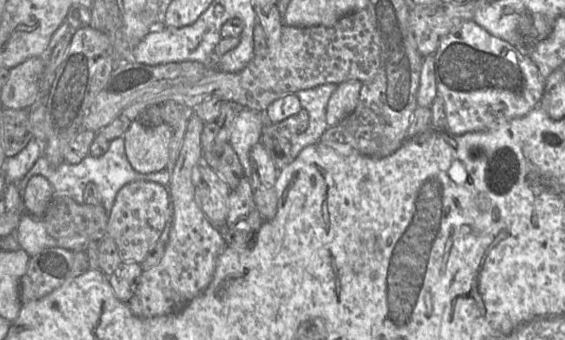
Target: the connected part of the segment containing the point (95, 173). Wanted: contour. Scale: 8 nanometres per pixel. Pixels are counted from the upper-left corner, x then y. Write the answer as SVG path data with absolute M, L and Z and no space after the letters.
M116 138L110 141L109 148L104 155L93 157L89 154L77 164L69 164L64 161L59 166L53 167L44 156L41 156L19 183L21 197L28 181L34 175L40 175L48 179L54 189L54 194L67 196L79 204L84 204L83 194L85 186L88 183L94 183L100 194L101 204L108 212L114 204L118 191L128 183L144 180L159 183L165 187L168 187L170 183L170 173L166 169L149 174L141 174L137 172L127 159L124 138Z

